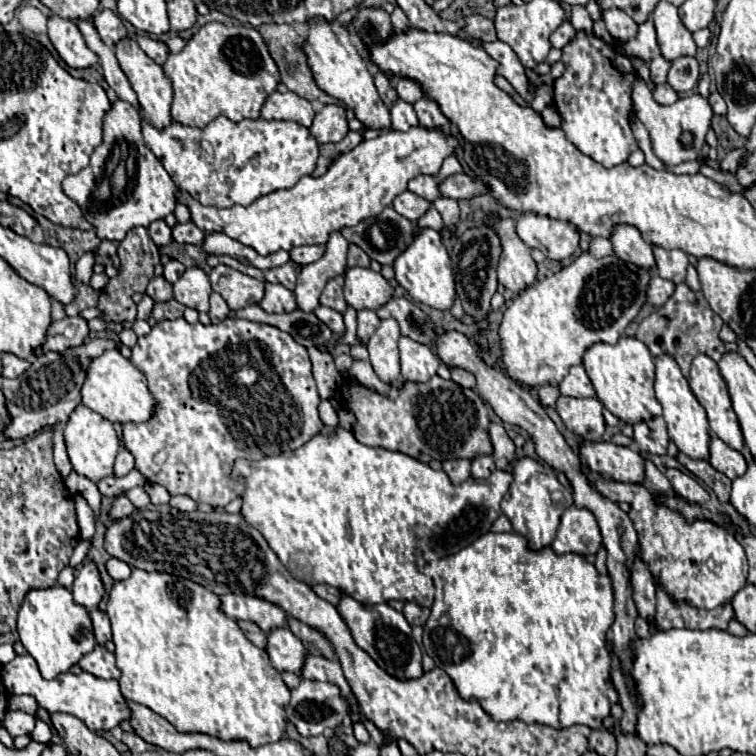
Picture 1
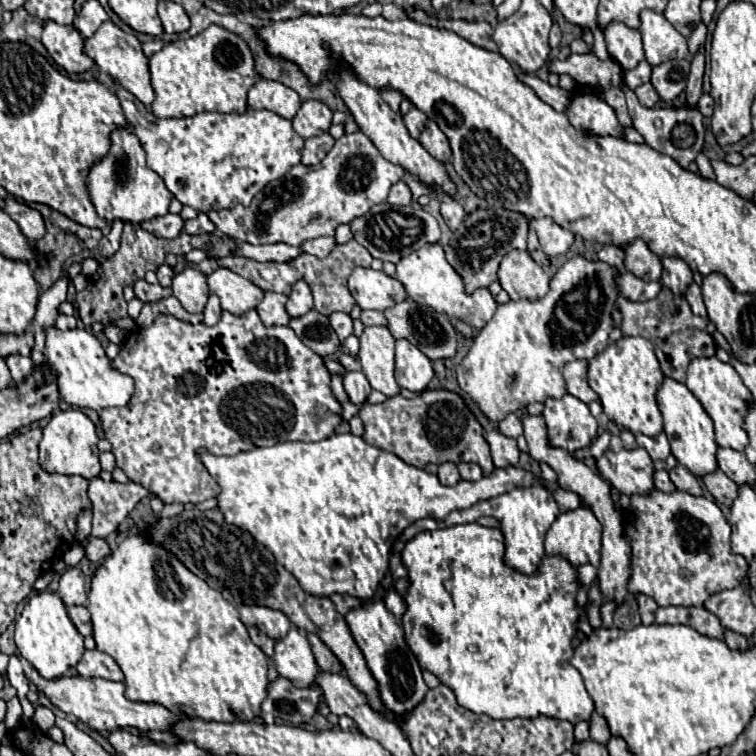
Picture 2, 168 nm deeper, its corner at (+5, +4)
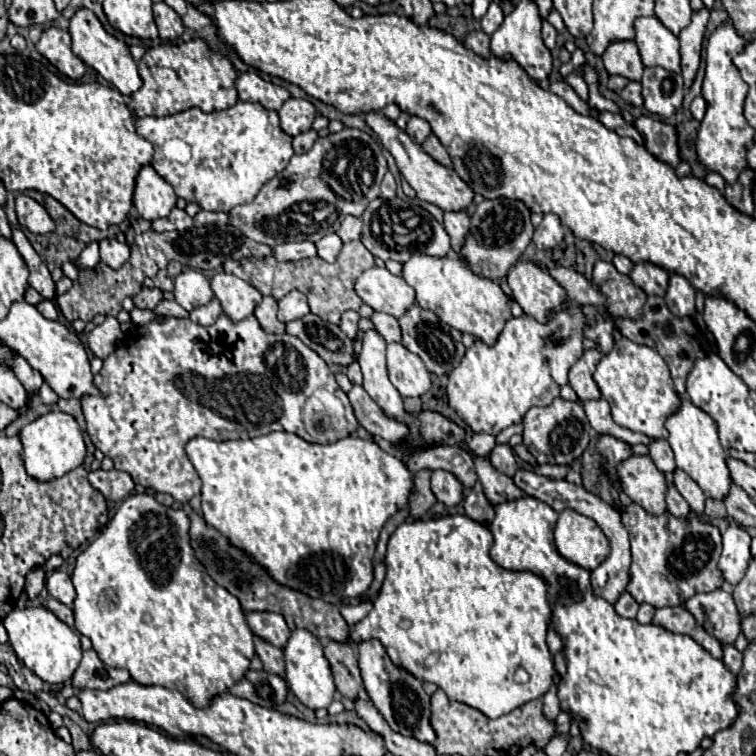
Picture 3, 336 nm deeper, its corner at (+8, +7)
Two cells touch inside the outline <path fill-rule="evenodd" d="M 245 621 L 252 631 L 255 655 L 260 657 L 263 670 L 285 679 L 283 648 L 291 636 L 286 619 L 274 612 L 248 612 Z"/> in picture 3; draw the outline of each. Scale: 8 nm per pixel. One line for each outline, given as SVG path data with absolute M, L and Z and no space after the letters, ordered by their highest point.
M248 612L245 621L252 631L253 637L260 637L269 642L271 646L286 647L291 636L290 628L282 614L274 612Z
M256 636L253 637L255 655L260 657L263 664L263 670L270 674L276 674L285 679L285 660L283 648L271 646L266 640Z

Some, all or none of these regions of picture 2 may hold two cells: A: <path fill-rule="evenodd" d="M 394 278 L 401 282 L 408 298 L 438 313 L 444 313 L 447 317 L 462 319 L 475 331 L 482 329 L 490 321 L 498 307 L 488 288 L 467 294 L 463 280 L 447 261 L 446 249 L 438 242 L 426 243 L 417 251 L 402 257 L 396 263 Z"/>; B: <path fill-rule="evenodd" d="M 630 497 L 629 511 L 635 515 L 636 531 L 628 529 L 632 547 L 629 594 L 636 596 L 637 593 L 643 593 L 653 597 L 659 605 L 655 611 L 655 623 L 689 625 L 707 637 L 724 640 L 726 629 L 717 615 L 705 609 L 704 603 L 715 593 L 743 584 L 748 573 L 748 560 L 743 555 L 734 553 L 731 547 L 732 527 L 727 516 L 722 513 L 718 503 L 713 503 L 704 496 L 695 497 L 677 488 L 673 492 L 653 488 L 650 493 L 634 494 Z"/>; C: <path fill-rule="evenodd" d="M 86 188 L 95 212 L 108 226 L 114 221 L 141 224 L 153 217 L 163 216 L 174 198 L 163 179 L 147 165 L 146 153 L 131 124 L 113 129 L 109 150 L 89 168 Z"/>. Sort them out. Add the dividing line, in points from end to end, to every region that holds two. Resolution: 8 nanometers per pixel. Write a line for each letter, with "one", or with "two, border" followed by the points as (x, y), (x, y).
A: one
B: two, border (703, 606), (668, 605), (666, 607), (659, 607)
C: one

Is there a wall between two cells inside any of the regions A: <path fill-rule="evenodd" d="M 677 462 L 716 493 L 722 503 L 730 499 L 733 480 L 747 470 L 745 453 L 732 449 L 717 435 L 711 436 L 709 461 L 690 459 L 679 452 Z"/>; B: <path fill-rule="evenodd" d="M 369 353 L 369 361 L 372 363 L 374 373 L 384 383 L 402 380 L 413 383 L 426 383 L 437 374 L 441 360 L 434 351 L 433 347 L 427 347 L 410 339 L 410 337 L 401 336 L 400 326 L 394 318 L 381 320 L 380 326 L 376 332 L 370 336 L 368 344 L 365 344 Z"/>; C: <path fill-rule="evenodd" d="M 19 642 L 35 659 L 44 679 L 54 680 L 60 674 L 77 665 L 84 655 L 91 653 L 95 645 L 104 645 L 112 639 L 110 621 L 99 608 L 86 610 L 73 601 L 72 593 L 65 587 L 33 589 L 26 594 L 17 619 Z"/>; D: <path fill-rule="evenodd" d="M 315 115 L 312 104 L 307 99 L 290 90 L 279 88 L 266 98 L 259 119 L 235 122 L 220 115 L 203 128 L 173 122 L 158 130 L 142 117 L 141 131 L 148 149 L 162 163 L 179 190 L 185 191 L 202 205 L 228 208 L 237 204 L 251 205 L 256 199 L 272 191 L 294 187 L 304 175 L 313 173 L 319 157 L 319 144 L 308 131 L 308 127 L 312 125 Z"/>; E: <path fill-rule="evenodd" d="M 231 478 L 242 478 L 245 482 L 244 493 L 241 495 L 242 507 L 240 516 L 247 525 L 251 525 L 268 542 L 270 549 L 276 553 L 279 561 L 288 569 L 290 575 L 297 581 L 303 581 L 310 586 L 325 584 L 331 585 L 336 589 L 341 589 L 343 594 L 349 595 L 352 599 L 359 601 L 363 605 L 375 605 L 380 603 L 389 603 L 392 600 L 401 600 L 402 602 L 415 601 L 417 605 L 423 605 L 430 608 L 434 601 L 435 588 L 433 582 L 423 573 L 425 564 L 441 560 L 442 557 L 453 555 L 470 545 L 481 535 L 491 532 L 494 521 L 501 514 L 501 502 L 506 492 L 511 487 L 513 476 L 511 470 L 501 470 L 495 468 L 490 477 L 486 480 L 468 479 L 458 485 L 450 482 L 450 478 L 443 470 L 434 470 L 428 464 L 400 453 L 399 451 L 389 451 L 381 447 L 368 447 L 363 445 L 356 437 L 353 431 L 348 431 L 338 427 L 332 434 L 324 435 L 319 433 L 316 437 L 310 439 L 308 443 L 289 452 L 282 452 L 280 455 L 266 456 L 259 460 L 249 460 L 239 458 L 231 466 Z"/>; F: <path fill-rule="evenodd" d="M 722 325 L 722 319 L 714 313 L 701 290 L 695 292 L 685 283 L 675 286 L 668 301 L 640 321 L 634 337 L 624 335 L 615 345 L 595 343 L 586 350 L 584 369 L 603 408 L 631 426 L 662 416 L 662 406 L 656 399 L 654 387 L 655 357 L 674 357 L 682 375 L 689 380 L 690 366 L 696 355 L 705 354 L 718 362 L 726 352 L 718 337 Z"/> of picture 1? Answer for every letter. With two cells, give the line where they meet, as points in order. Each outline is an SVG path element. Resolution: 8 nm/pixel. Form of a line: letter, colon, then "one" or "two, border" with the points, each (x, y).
A: two, border (708, 462), (720, 471), (732, 480)
B: two, border (400, 335), (398, 340), (398, 359), (401, 378)
C: two, border (89, 610), (88, 614), (92, 625), (93, 637), (97, 643)
D: two, border (260, 118), (293, 120), (307, 128)
E: one
F: two, border (634, 336), (645, 344), (654, 357)

